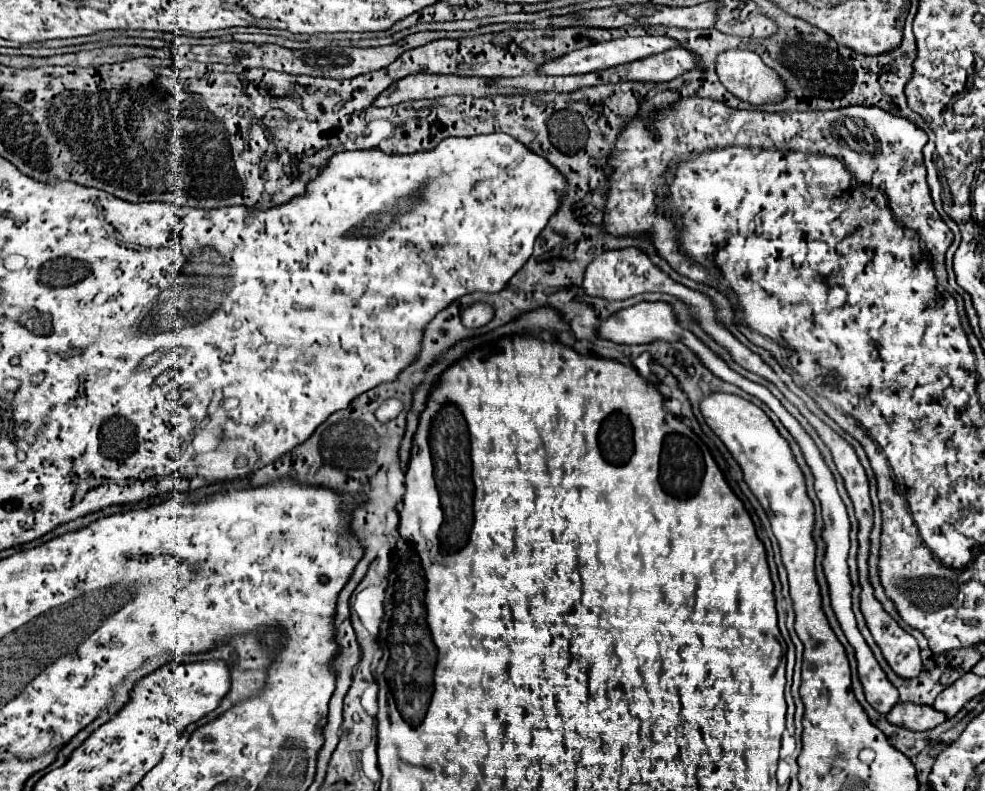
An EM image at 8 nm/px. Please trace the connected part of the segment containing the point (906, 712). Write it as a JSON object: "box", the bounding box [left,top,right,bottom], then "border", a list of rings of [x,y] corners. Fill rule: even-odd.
{"box":[887,703,947,731],"border":[[[897,703],[889,713],[887,721],[897,727],[905,727],[909,731],[929,731],[943,723],[947,717],[935,711],[929,705],[915,705],[915,703]]]}

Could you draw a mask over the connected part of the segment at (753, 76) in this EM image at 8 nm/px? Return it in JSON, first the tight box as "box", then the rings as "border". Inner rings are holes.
{"box":[715,49,787,105],"border":[[[729,49],[717,55],[715,59],[715,69],[719,75],[719,81],[739,99],[749,101],[753,105],[763,105],[763,103],[777,103],[785,97],[787,89],[781,83],[781,79],[777,77],[777,73],[769,67],[765,67],[765,63],[761,63],[761,57],[753,51],[747,49]]]}

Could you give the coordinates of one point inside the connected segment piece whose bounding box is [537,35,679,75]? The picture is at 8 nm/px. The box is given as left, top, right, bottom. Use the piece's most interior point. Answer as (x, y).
(600, 56)

